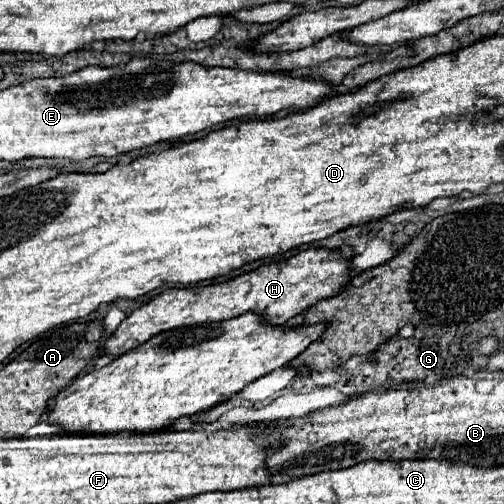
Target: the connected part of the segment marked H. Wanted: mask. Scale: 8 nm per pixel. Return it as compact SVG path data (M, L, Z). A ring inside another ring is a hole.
M309 248L297 252L291 258L263 264L251 272L239 274L227 282L211 284L211 286L195 286L195 288L167 288L159 296L151 298L147 304L133 310L113 332L103 346L103 354L119 358L121 354L137 348L159 332L195 326L207 322L223 322L233 316L241 316L245 312L253 312L263 316L265 324L281 326L289 318L305 312L309 306L317 304L325 296L337 294L349 282L349 260L343 260L339 252L327 248Z

